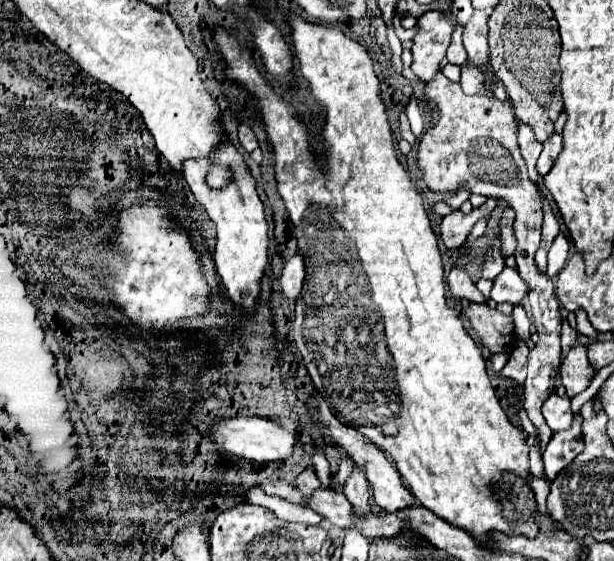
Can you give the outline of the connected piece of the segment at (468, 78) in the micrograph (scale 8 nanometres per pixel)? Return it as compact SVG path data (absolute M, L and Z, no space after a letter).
M469 63L467 67L461 67L461 89L467 95L489 95L489 89L485 87L485 77L479 73L479 69Z

